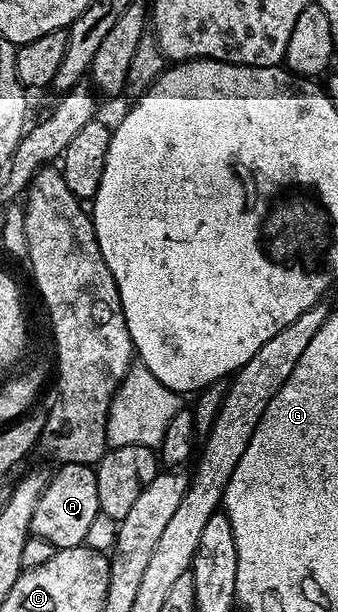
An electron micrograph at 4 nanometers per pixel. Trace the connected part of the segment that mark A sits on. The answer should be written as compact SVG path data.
M61 464L58 472L48 477L43 494L37 500L35 514L29 523L32 535L39 538L47 538L58 548L74 548L85 543L87 530L95 522L95 518L100 513L99 490L97 489L97 473L87 464Z

